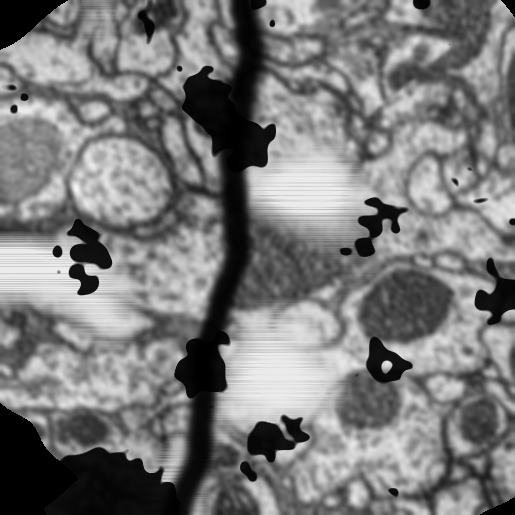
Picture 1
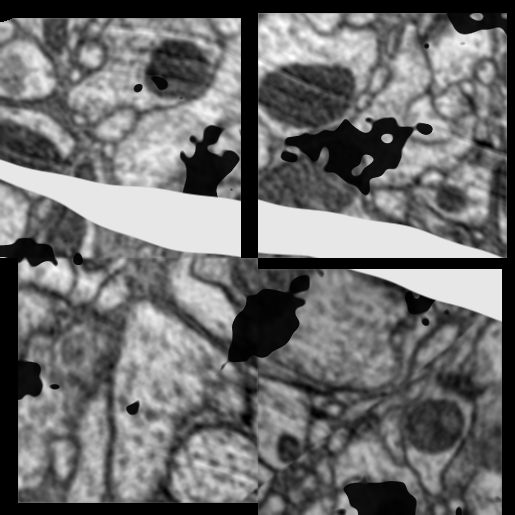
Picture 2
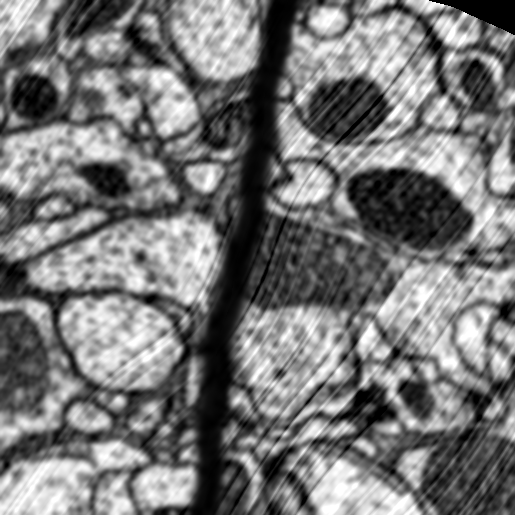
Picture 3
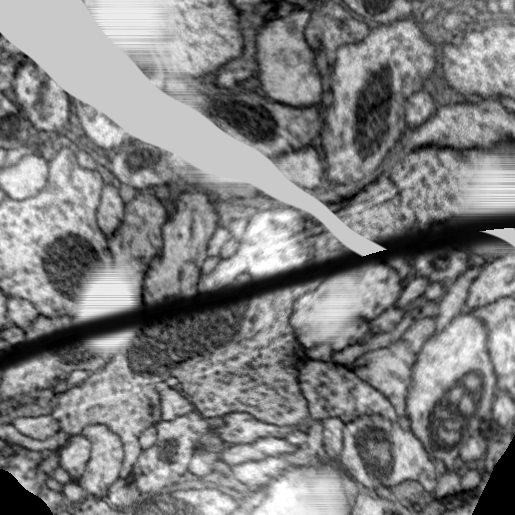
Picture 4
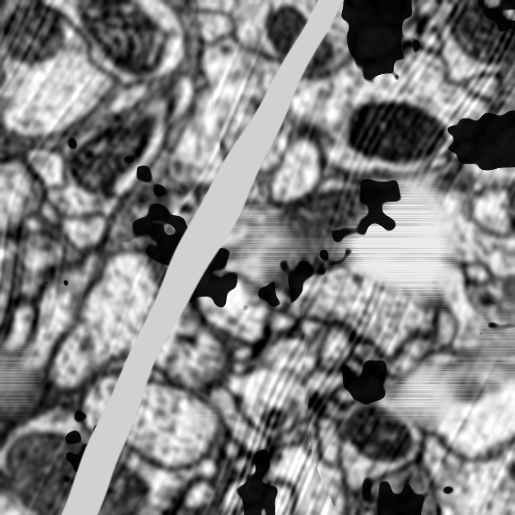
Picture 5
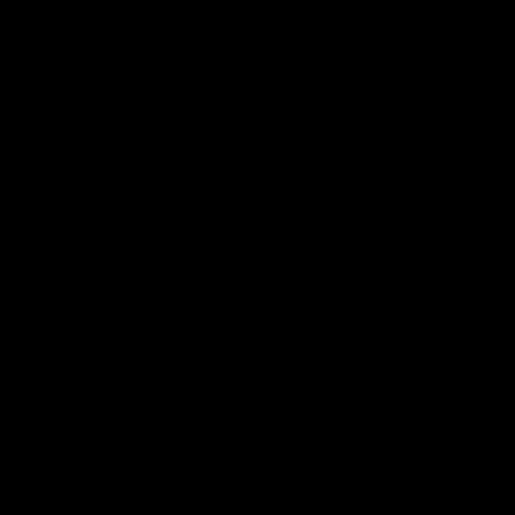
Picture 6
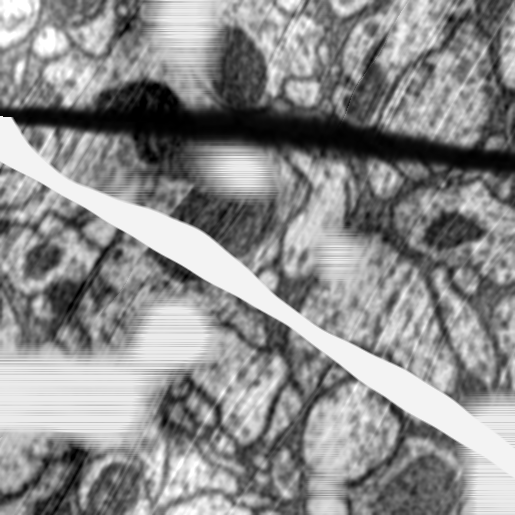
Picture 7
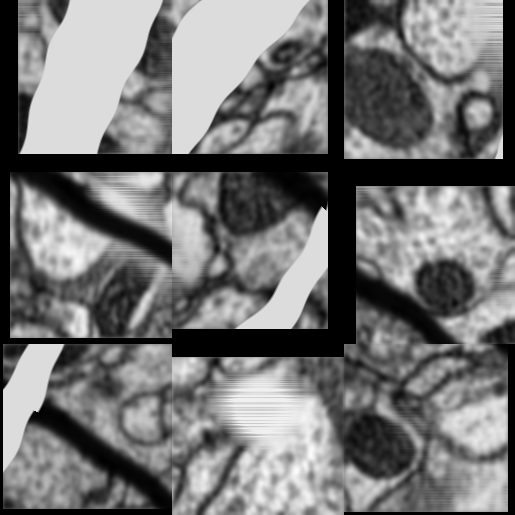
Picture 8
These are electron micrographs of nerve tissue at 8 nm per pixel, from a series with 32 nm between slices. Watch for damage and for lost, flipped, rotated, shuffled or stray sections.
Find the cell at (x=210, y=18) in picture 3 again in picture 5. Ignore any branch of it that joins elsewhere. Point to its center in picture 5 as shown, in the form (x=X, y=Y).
(x=44, y=92)

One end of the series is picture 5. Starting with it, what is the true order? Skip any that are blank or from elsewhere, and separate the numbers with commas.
5, 8, 1, 2, 3, 7, 4

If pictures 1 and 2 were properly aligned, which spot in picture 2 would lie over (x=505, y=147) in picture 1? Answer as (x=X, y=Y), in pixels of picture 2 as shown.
(x=490, y=79)

